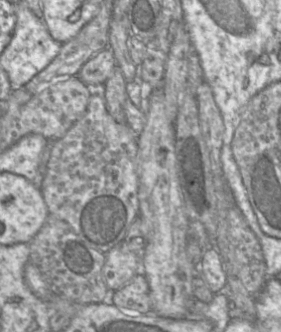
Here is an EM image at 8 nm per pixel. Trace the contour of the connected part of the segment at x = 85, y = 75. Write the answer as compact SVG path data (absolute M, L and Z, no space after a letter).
M108 47L83 64L77 76L87 87L103 96L103 85L115 68L115 57Z

